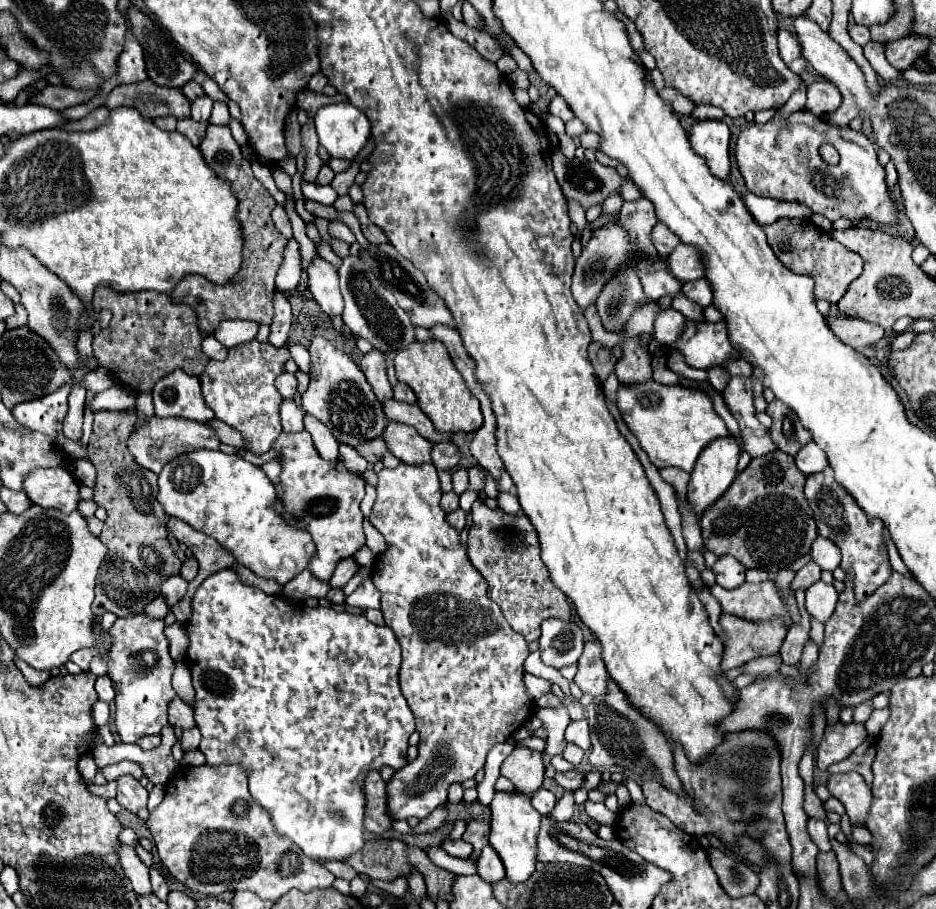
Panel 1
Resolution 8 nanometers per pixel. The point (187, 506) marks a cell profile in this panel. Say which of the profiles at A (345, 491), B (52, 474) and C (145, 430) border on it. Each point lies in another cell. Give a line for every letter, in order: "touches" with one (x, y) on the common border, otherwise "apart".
A: touches (306, 531)
B: apart
C: touches (186, 452)

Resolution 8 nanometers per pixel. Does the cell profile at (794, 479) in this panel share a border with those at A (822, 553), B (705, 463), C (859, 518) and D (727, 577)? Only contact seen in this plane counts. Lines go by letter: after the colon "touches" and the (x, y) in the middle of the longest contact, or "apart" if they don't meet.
A: touches (812, 543)
B: touches (720, 496)
C: touches (810, 506)
D: touches (734, 557)

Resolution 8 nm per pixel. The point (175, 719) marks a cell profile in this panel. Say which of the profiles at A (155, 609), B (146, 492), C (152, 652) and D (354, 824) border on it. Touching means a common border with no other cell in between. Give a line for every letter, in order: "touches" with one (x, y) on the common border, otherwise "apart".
A: apart
B: apart
C: touches (167, 709)
D: touches (193, 716)

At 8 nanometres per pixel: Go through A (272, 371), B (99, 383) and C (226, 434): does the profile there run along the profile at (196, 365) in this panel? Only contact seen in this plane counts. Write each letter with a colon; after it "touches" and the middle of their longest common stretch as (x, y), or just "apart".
A: touches (204, 367)
B: touches (108, 371)
C: apart

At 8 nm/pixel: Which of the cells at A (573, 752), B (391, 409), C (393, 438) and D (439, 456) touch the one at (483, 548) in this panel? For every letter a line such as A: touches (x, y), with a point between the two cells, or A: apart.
A: apart
B: apart
C: apart
D: apart

